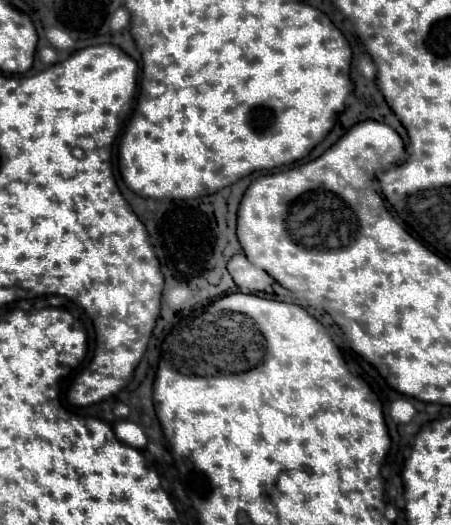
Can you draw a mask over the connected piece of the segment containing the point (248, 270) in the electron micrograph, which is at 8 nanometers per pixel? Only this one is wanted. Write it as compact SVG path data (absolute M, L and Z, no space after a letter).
M236 254L228 260L228 272L240 290L248 292L266 292L274 280L260 268L252 266L244 254Z

